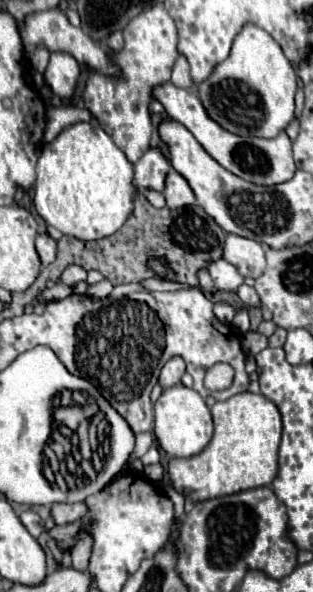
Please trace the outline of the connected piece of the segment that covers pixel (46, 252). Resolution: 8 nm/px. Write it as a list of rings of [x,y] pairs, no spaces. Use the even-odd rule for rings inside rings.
[[[38,234],[36,236],[36,250],[40,254],[40,260],[44,266],[48,266],[54,258],[56,258],[56,252],[58,252],[58,244],[52,236],[48,234]]]

